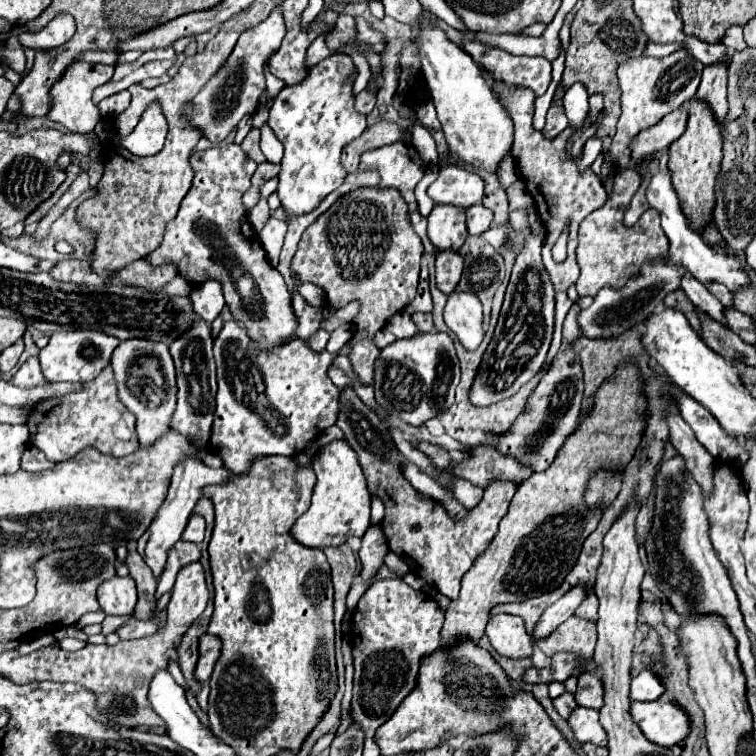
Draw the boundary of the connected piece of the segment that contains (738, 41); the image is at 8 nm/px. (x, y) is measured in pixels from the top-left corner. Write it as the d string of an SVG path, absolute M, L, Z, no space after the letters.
M731 26L721 42L723 42L727 48L733 48L733 50L743 50L743 48L747 46L745 40L743 40L743 30L741 30L741 26Z

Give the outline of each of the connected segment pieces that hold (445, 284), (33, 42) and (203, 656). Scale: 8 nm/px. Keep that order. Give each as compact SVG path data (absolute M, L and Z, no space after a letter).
M443 250L437 254L435 262L435 276L437 276L437 288L443 294L451 294L461 278L463 272L463 258L453 250Z
M59 14L39 34L21 32L19 42L33 50L51 50L71 40L73 34L75 34L75 20L67 14Z
M203 634L199 638L199 662L195 668L195 678L199 682L205 682L211 678L213 666L219 660L221 654L221 640L213 638L211 634Z

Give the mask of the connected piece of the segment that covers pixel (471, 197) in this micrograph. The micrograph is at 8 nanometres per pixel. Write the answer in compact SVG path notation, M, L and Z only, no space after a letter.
M459 166L441 168L439 178L429 186L427 194L435 204L451 202L481 202L483 180L475 172L467 172Z

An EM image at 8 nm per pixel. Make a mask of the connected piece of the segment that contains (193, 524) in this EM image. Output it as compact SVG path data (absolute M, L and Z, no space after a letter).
M193 512L191 518L189 518L189 522L187 522L187 528L183 532L183 540L199 544L203 540L203 534L205 534L205 520L203 520L201 514Z

